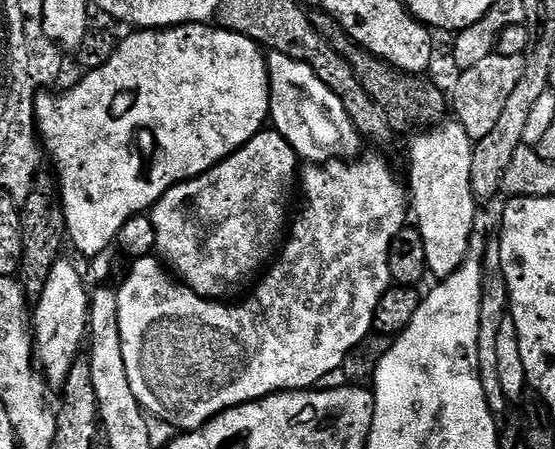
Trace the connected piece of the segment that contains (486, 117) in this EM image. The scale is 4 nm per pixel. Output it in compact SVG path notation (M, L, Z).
M493 54L482 62L477 62L477 66L462 69L458 73L455 89L449 96L449 104L454 119L459 121L471 141L485 138L485 134L493 130L497 118L501 118L501 110L505 110L505 102L509 102L509 94L513 94L517 81L521 79L521 70L525 70L523 56L503 57Z

